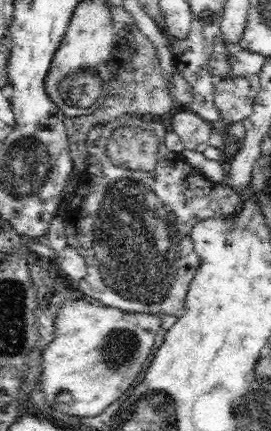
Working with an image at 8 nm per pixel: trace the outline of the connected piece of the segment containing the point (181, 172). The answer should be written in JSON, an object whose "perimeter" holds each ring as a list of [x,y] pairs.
{"perimeter":[[[140,119],[137,125],[155,130],[159,138],[158,162],[151,170],[149,185],[135,181],[132,169],[112,163],[107,157],[105,143],[113,128],[108,126],[107,133],[103,128],[105,124],[95,124],[86,141],[88,156],[85,163],[88,166],[83,171],[74,173],[77,174],[77,190],[74,197],[70,198],[69,207],[63,215],[66,238],[68,245],[74,247],[86,263],[86,274],[78,281],[78,289],[83,298],[94,297],[104,306],[117,308],[125,313],[151,313],[160,316],[180,314],[185,305],[189,283],[193,281],[201,261],[194,251],[192,227],[197,222],[210,218],[233,218],[240,211],[242,194],[225,185],[223,181],[213,182],[203,174],[192,171],[182,152],[167,149],[163,140],[167,131],[163,124],[157,126],[149,122],[149,119]]]}

